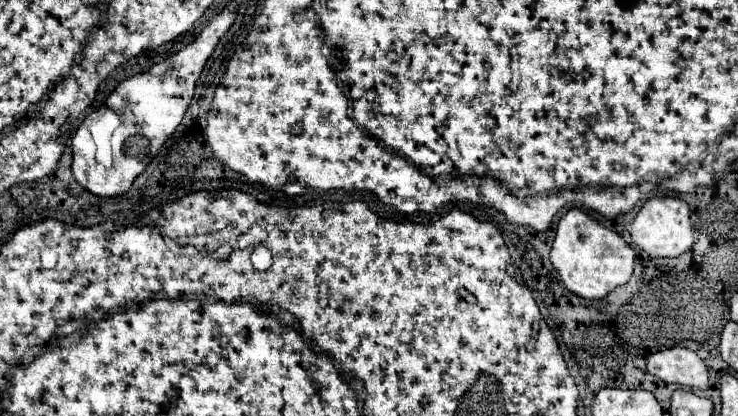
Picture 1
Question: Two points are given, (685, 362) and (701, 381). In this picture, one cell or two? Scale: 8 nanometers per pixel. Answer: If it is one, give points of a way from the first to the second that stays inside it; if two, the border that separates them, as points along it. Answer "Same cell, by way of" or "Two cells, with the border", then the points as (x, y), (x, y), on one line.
Same cell, by way of (691, 371)

